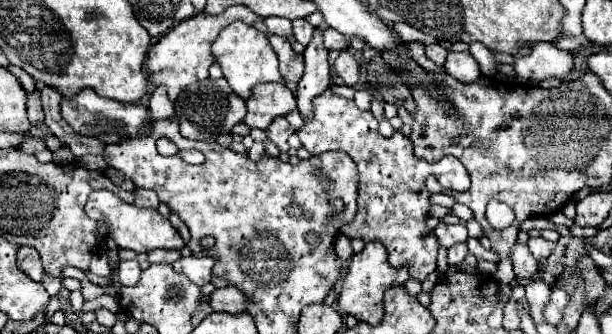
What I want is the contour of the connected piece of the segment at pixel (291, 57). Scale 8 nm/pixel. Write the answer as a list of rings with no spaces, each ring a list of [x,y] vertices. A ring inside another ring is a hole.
[[[268,33],[268,41],[280,59],[280,75],[286,83],[298,83],[304,73],[304,57],[298,55],[288,39]]]

